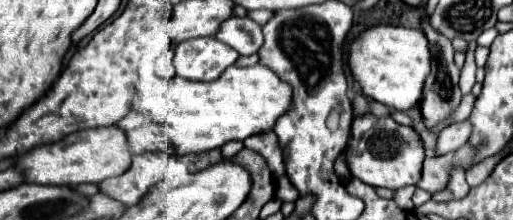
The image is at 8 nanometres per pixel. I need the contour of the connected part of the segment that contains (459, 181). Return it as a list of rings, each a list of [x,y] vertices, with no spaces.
[[[453,168],[449,186],[445,190],[433,194],[433,200],[439,200],[439,202],[459,200],[459,198],[465,198],[465,194],[469,194],[469,184],[465,182],[465,172],[461,168]]]

